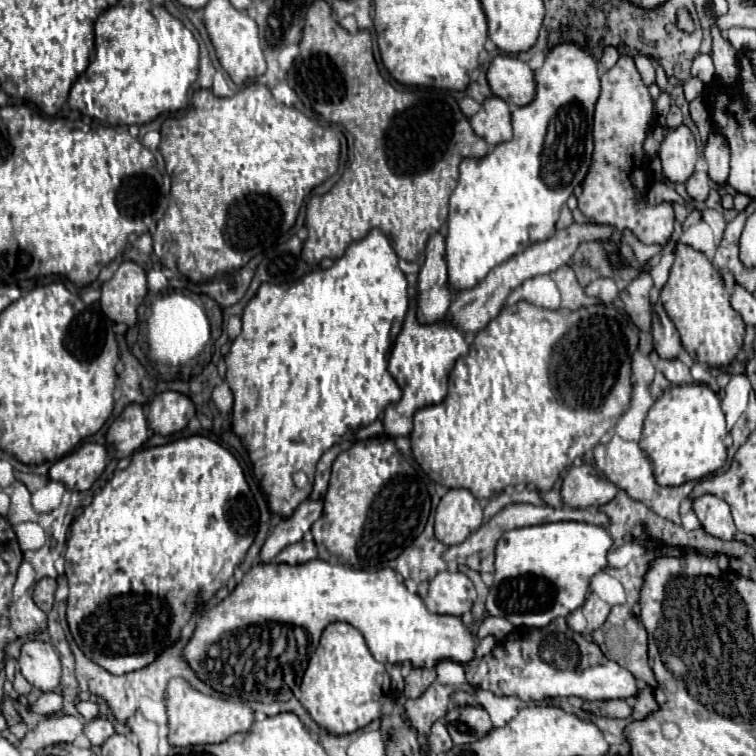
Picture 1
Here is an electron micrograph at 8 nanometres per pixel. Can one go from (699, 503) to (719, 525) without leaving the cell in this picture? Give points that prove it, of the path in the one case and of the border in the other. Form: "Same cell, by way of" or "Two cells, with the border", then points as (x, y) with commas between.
Same cell, by way of (711, 500)

